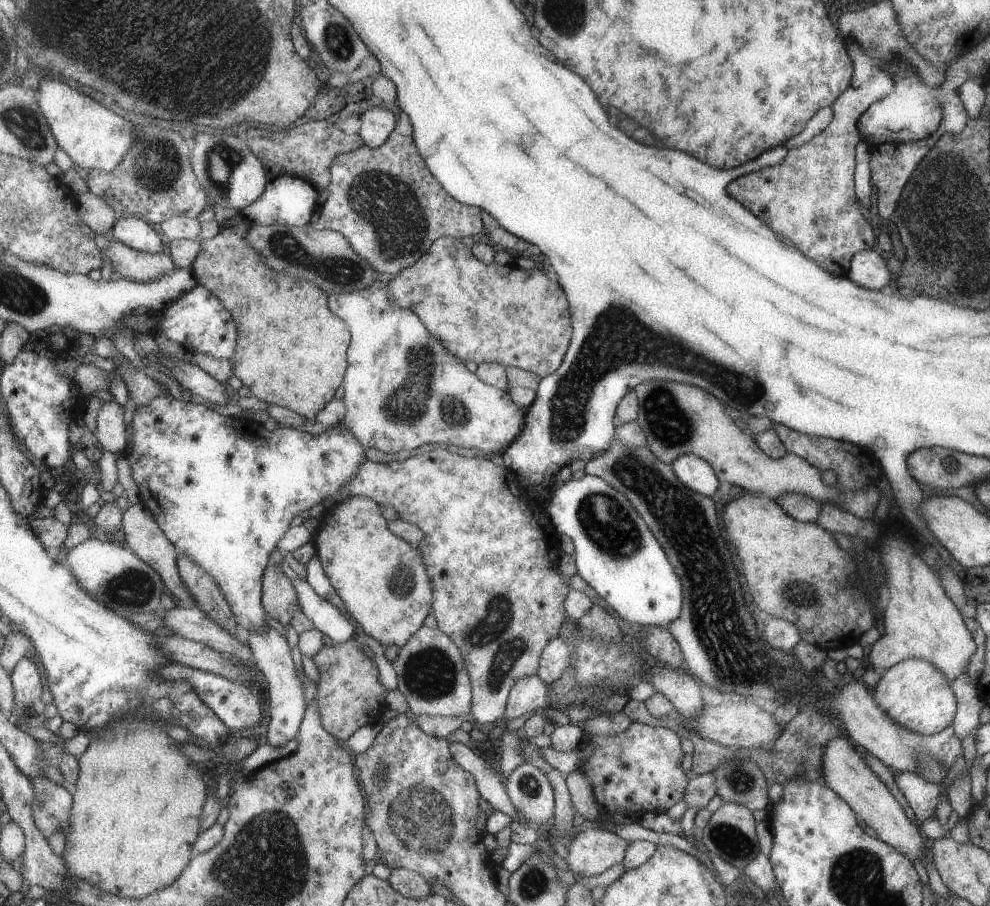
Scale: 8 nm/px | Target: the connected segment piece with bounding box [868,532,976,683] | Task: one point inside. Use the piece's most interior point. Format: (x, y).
(919, 620)

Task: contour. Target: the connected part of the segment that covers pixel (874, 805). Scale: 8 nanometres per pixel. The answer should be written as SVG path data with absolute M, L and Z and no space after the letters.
M844 734L826 742L821 754L821 770L823 770L823 784L838 795L851 811L859 816L860 821L877 834L875 838L879 838L899 854L907 856L911 862L917 860L921 862L925 858L925 846L923 846L923 838L919 836L919 830L907 820L897 800L879 782L879 778L867 768L867 764L859 758L853 746L845 740Z

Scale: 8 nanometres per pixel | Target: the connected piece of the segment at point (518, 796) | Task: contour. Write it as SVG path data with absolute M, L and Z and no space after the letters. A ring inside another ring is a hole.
M523 763L517 766L505 782L504 794L523 819L534 823L540 831L553 816L554 793L543 770Z

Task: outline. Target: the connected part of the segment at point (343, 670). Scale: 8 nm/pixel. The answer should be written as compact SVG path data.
M353 636L345 644L323 646L313 659L320 674L317 684L323 725L331 736L341 741L348 740L361 726L381 721L381 715L388 709L384 701L387 692L378 684L377 666L365 656L354 638L358 639Z

